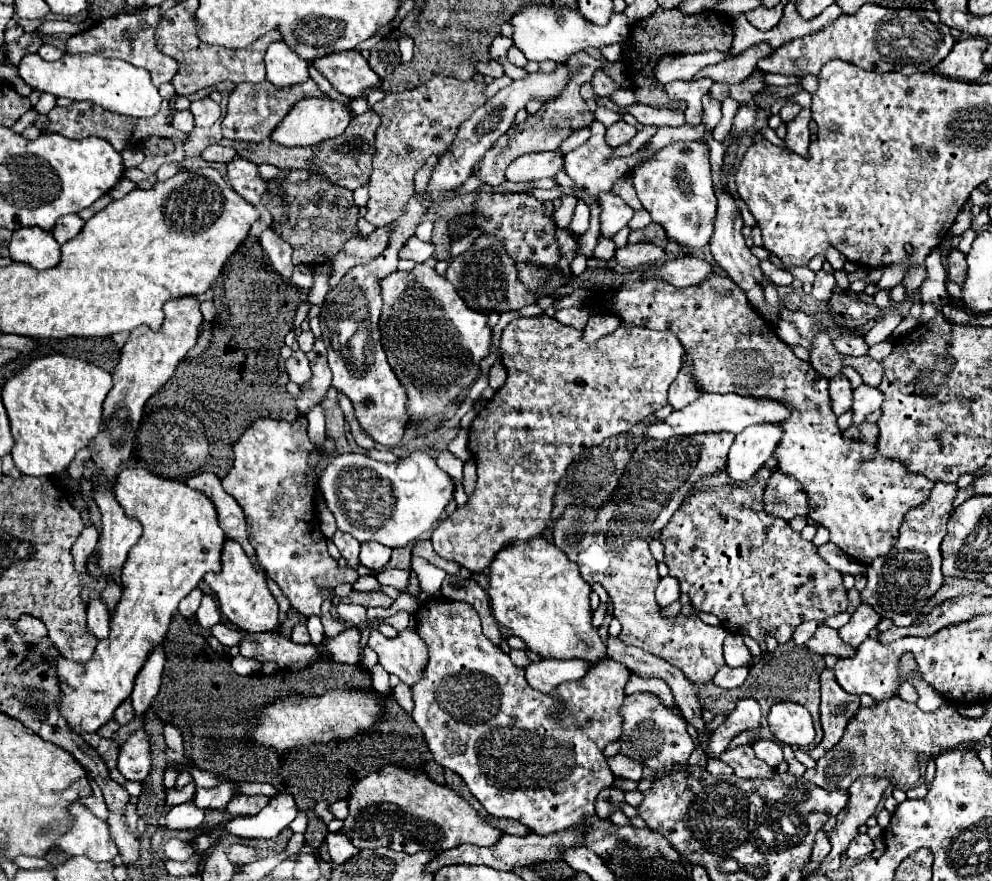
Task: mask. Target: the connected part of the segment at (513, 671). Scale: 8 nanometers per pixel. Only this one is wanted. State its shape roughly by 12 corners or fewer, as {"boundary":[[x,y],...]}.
{"boundary":[[417,608],[413,720],[481,806],[539,836],[615,780],[629,670],[553,696],[477,610]]}

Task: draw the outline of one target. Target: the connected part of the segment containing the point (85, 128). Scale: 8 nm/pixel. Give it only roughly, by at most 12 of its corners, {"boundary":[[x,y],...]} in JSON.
{"boundary":[[169,100],[151,118],[71,102],[49,112],[43,132],[101,136],[119,152],[147,136],[185,140],[167,124]]}

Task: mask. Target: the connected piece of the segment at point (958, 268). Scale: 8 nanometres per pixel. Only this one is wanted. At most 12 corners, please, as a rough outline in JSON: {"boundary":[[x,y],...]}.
{"boundary":[[953,248],[947,258],[947,276],[965,284],[967,256]]}

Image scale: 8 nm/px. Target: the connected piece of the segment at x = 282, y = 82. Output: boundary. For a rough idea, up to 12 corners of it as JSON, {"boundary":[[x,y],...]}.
{"boundary":[[277,40],[265,54],[267,80],[293,86],[309,78],[309,62]]}

